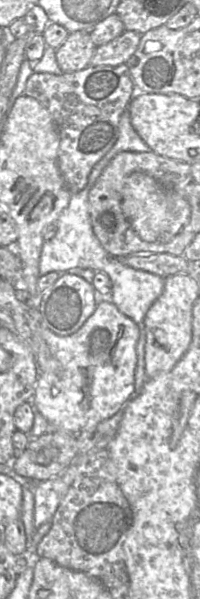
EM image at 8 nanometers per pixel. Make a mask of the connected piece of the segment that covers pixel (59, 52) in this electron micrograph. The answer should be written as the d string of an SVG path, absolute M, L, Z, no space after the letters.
M75 31L56 49L56 61L64 73L81 71L91 66L95 50L96 45L89 32Z

